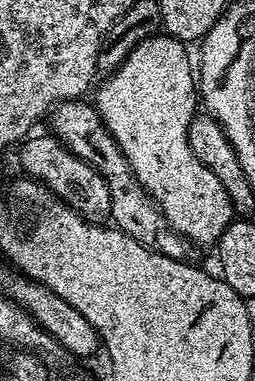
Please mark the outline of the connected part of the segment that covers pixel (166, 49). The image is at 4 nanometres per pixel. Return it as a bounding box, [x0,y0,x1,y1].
[92,35,232,246]

